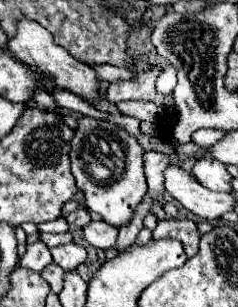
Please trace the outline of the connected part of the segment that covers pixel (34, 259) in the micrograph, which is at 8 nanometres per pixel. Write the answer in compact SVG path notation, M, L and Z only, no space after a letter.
M36 241L36 243L28 245L28 251L20 259L22 267L28 267L36 273L40 273L48 263L52 263L52 255L50 255L50 249L42 241Z

